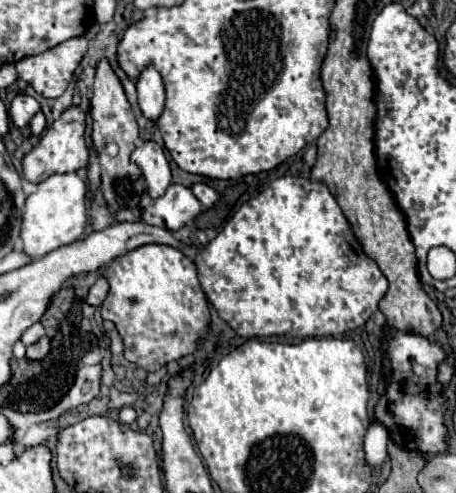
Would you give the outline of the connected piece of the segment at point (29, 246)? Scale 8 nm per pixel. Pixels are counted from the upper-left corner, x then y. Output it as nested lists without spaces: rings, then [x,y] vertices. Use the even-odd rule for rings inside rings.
[[[57,173],[41,181],[39,189],[31,193],[25,201],[25,213],[21,219],[21,239],[25,243],[25,253],[33,259],[39,259],[57,247],[77,241],[87,225],[85,195],[87,185],[77,173]]]

